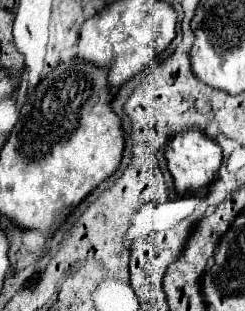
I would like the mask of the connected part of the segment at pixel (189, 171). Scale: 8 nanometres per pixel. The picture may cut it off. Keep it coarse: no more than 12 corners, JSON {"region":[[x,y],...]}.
{"region":[[201,131],[167,143],[179,197],[203,195],[221,167],[221,147]]}

